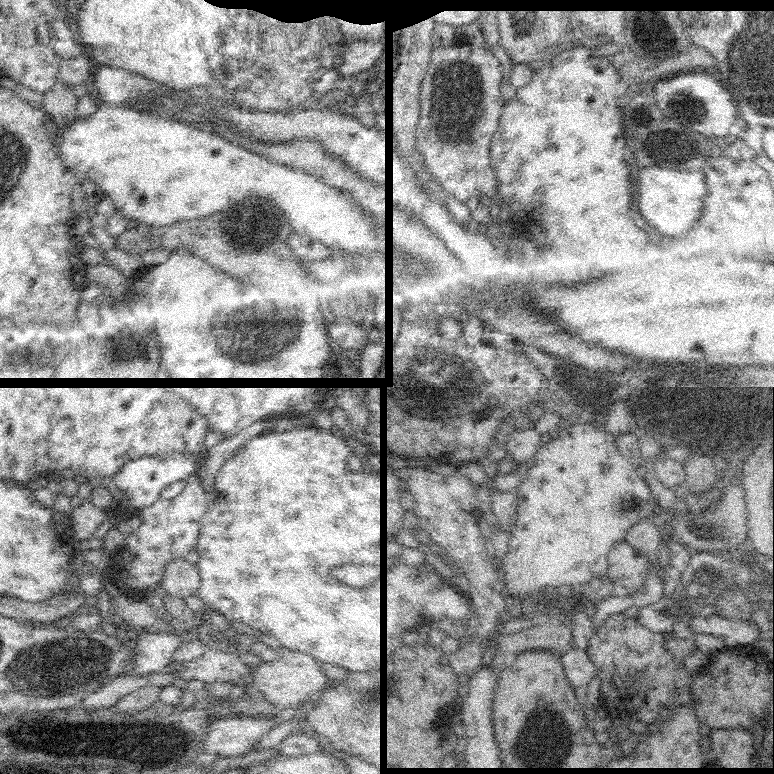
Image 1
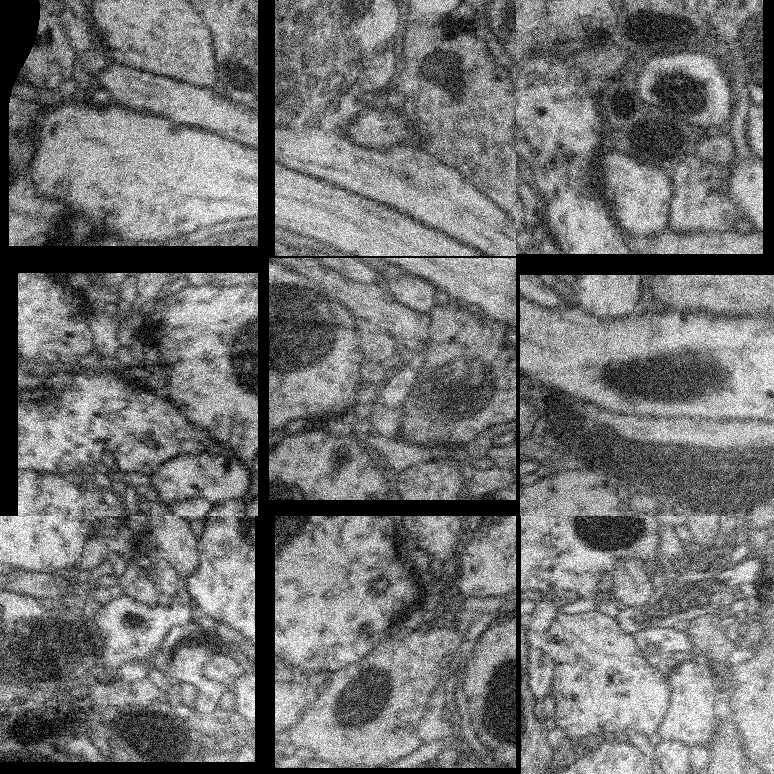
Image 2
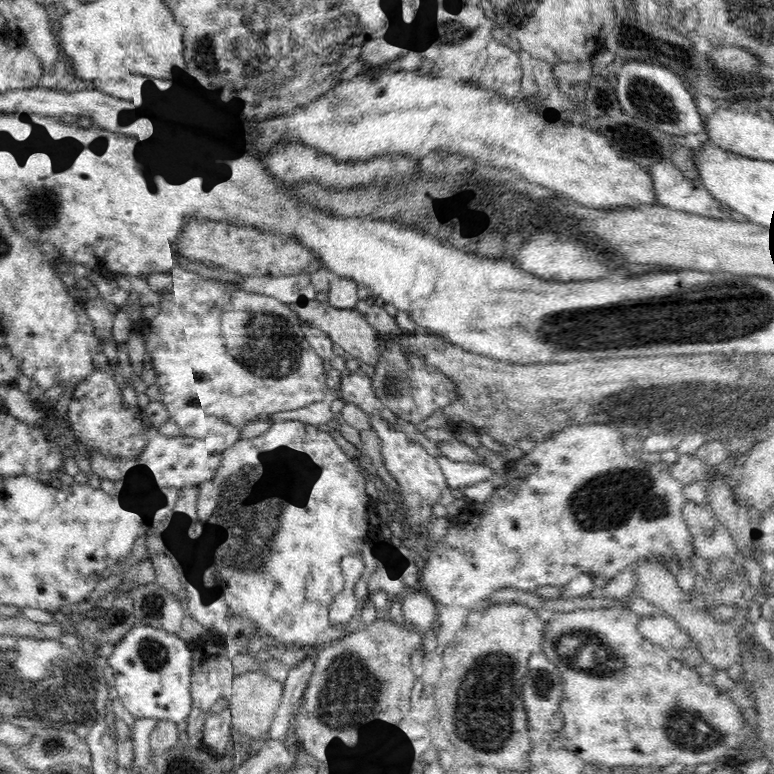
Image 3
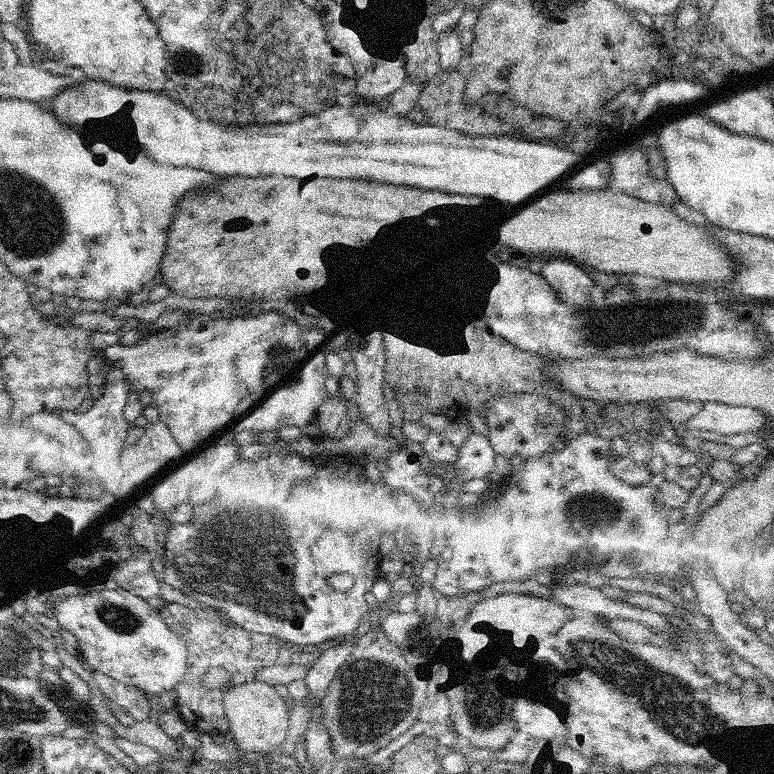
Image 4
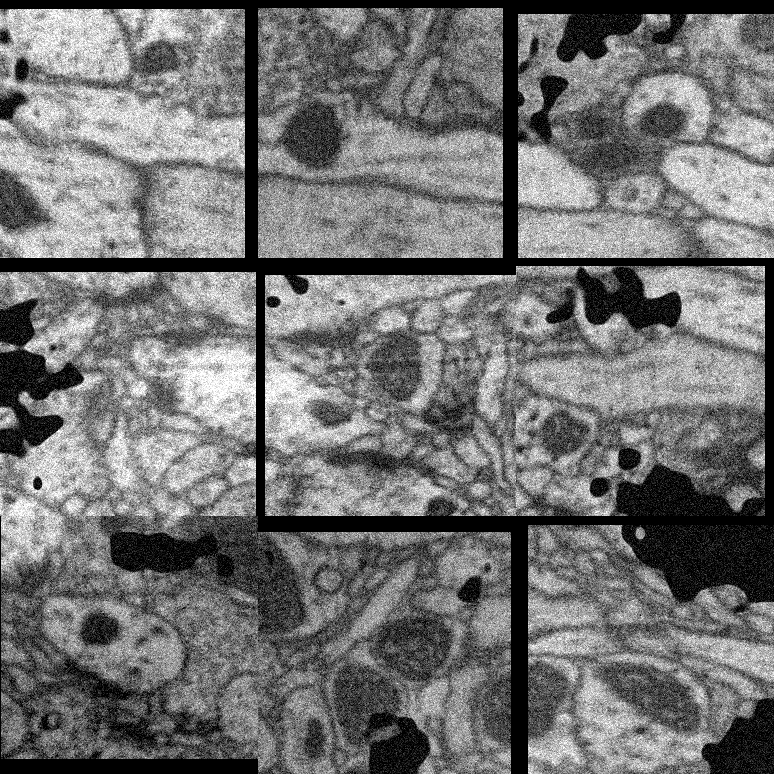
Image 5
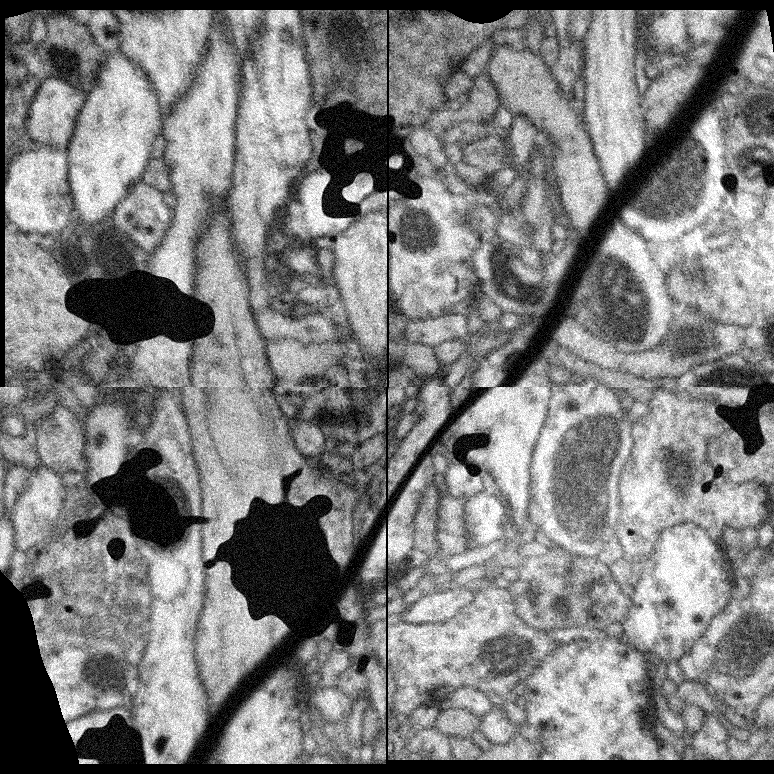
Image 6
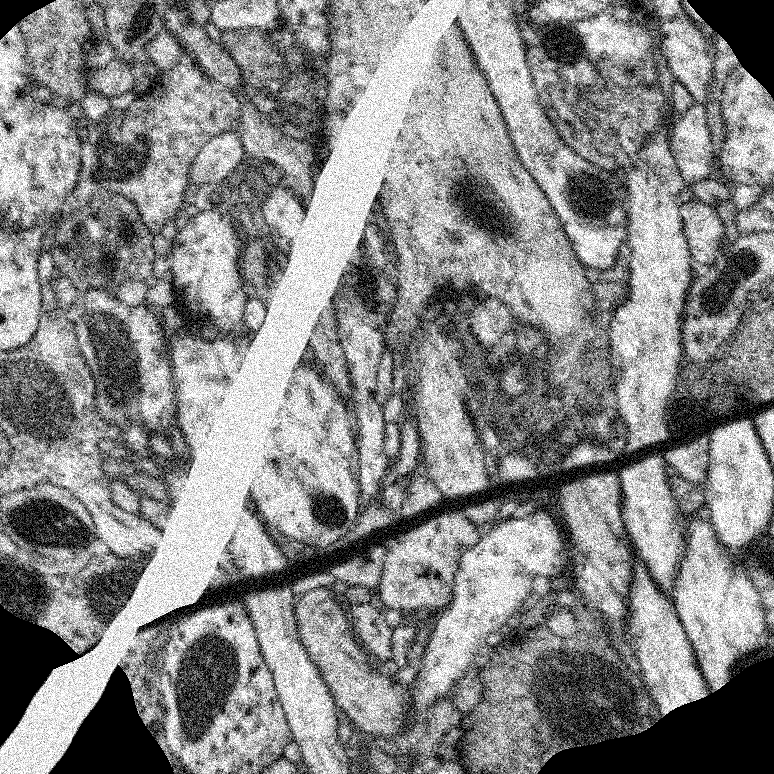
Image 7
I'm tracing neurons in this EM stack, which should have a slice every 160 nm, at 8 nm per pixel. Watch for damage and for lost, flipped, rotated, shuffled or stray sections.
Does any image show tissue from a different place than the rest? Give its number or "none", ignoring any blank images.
none

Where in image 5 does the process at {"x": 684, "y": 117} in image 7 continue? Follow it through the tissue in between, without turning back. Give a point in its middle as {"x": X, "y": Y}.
{"x": 346, "y": 16}

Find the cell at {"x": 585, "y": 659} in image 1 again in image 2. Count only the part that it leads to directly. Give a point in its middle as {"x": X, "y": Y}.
{"x": 542, "y": 668}

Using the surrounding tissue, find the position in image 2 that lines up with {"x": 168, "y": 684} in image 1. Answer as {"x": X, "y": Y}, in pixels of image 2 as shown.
{"x": 164, "y": 677}

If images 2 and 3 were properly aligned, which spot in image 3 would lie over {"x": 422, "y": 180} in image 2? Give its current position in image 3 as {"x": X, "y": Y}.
{"x": 387, "y": 160}

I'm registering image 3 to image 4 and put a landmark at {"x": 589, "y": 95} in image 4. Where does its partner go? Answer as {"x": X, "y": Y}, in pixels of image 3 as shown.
{"x": 576, "y": 54}

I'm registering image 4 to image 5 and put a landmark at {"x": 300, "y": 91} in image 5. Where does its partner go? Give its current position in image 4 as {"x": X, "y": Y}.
{"x": 307, "y": 105}

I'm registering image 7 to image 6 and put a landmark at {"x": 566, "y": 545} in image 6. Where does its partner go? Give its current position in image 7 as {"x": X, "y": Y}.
{"x": 119, "y": 299}

